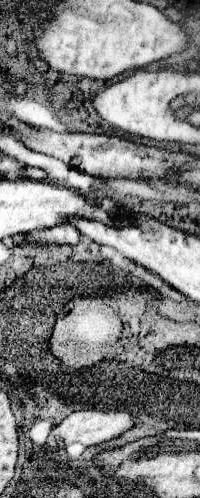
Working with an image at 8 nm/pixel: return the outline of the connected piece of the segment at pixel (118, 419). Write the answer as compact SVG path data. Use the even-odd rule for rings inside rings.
M85 408L85 410L73 412L61 424L57 424L47 438L45 448L59 450L73 442L81 442L83 446L105 444L109 440L119 438L133 426L135 426L135 418L129 410Z

